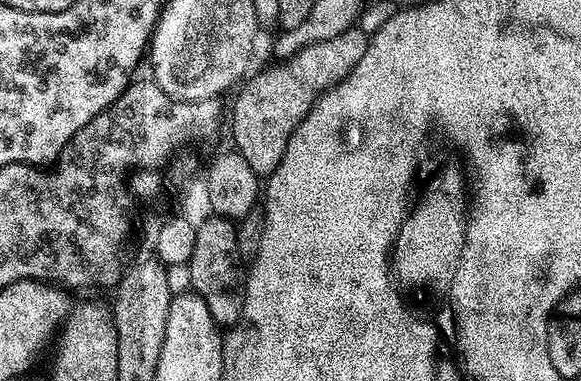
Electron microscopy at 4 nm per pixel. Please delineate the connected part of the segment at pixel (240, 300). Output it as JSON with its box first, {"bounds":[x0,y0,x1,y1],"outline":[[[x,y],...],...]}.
{"bounds":[189,216,247,328],"outline":[[[211,216],[208,222],[198,223],[197,242],[189,263],[191,290],[209,308],[209,316],[216,327],[234,328],[243,319],[245,296],[247,295],[247,275],[243,254],[239,251],[239,234],[234,221],[226,217]]]}

